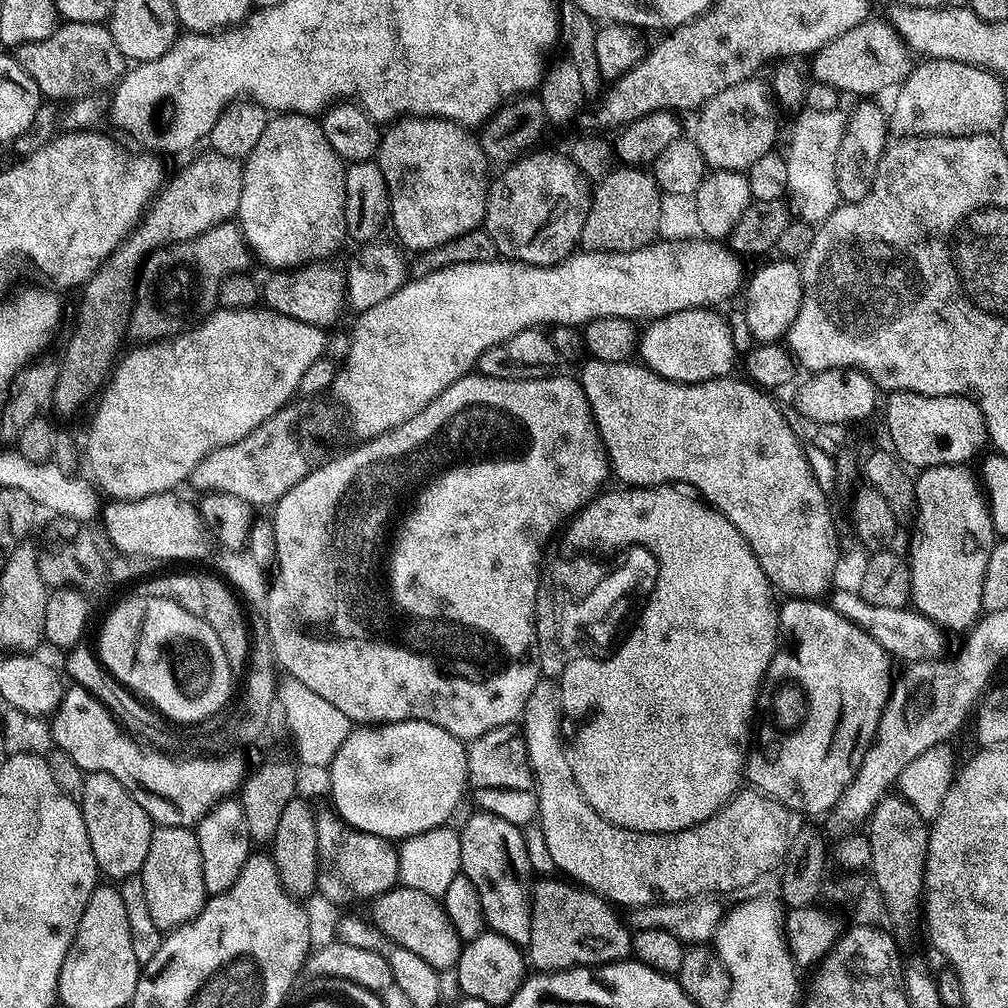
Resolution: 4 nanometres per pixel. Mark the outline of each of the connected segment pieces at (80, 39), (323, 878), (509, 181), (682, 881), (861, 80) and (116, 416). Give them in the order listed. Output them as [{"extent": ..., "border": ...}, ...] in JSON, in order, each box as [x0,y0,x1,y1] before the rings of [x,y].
[{"extent":[14,23,126,102],"border":[[[61,23],[46,38],[20,45],[14,55],[26,74],[34,78],[41,97],[52,102],[80,102],[85,97],[100,94],[103,88],[111,89],[126,71],[126,59],[111,37],[110,28],[103,23]]]},{"extent":[316,811,400,901],"border":[[[335,811],[316,813],[318,830],[318,874],[316,888],[328,900],[371,901],[397,887],[400,879],[400,853],[384,836],[360,832],[345,824]]]},{"extent":[482,151,592,268],"border":[[[533,151],[531,154],[523,155],[520,159],[515,162],[509,163],[508,168],[500,177],[491,181],[488,190],[488,205],[484,211],[484,222],[482,225],[483,231],[490,234],[490,238],[494,242],[497,253],[503,259],[510,260],[518,264],[533,264],[534,266],[542,266],[543,268],[549,268],[552,264],[560,264],[571,256],[573,252],[577,251],[580,243],[580,235],[582,234],[582,226],[586,222],[586,214],[590,210],[592,205],[592,194],[590,191],[590,182],[586,179],[582,173],[578,170],[578,166],[569,158],[567,155],[559,156],[556,152],[536,152]]]},{"extent":[522,678,790,910],"border":[[[542,678],[534,690],[530,690],[530,698],[526,698],[522,731],[532,777],[536,780],[536,810],[542,838],[546,838],[546,850],[550,850],[553,865],[557,869],[561,868],[565,872],[561,873],[569,881],[595,892],[597,896],[603,896],[621,909],[635,910],[647,908],[649,904],[677,904],[679,900],[695,900],[697,896],[736,892],[739,888],[750,887],[755,880],[762,879],[775,868],[777,871],[783,865],[790,847],[789,809],[773,796],[765,796],[752,786],[737,791],[713,816],[686,830],[635,832],[603,820],[578,790],[578,782],[574,782],[572,761],[566,751],[566,744],[564,748],[560,741],[560,720],[562,721],[560,689],[553,681],[551,684],[548,678]]]},{"extent":[811,18,914,98],"border":[[[869,18],[858,26],[838,34],[826,46],[811,53],[812,77],[815,82],[826,82],[842,94],[848,92],[856,98],[876,98],[879,92],[895,89],[903,84],[904,79],[912,73],[914,56],[908,46],[897,35],[895,28],[885,19]]]},{"extent":[88,306,326,500],"border":[[[267,306],[254,308],[220,308],[212,312],[206,319],[188,331],[159,342],[147,343],[145,346],[135,347],[136,350],[129,354],[124,361],[119,361],[107,383],[104,397],[92,420],[92,429],[88,432],[88,464],[92,467],[91,479],[98,485],[99,491],[112,500],[137,500],[153,496],[159,492],[172,492],[180,483],[191,477],[194,466],[206,458],[214,450],[222,446],[230,446],[230,442],[238,442],[238,438],[246,438],[254,426],[262,426],[266,418],[274,415],[279,408],[285,407],[293,395],[297,395],[302,374],[310,367],[310,362],[321,359],[325,355],[326,332],[325,329],[315,328],[306,322],[298,322],[294,318],[286,318],[286,314],[273,312]]]}]

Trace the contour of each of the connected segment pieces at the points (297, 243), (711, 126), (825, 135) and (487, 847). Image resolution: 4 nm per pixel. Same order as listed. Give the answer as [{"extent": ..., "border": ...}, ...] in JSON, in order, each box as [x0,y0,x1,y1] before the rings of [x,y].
[{"extent":[238,114,349,269],"border":[[[276,114],[271,117],[258,138],[258,146],[243,161],[244,185],[242,202],[238,202],[238,225],[251,251],[262,256],[269,269],[298,268],[301,264],[324,262],[332,256],[344,240],[349,239],[346,226],[346,167],[345,161],[326,142],[320,120],[308,114]]]},{"extent":[694,78,776,172],"border":[[[760,78],[738,82],[707,100],[699,109],[700,125],[697,126],[696,133],[694,133],[696,145],[705,165],[712,170],[744,172],[750,166],[754,166],[754,162],[758,162],[762,154],[773,151],[775,144],[772,143],[776,140],[776,116],[772,113],[772,106],[774,107],[774,100],[770,95],[769,85],[765,81],[763,84]]]},{"extent":[786,110,846,226],"border":[[[804,110],[792,128],[792,149],[786,152],[788,161],[788,191],[790,208],[811,226],[818,226],[842,201],[836,181],[838,146],[842,146],[842,134],[846,116],[843,111],[822,114],[818,110]]]},{"extent":[459,810,532,946],"border":[[[483,810],[476,813],[459,829],[462,858],[460,871],[478,890],[478,902],[482,902],[485,925],[502,938],[517,946],[530,942],[530,879],[532,867],[526,854],[523,831],[517,825],[506,822]]]}]

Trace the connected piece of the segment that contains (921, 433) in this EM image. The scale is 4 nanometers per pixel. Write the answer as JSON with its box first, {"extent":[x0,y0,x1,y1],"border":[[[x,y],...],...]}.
{"extent":[882,392,989,470],"border":[[[888,392],[886,398],[888,401],[883,401],[882,412],[884,408],[884,420],[888,423],[888,436],[892,439],[891,447],[894,449],[895,455],[899,457],[905,465],[911,466],[913,464],[916,470],[923,470],[925,468],[933,468],[934,466],[946,466],[947,464],[958,464],[961,466],[967,465],[968,459],[979,450],[983,444],[989,443],[988,439],[988,427],[984,421],[984,416],[980,413],[980,408],[976,404],[975,400],[966,396],[923,396],[917,392]]]}

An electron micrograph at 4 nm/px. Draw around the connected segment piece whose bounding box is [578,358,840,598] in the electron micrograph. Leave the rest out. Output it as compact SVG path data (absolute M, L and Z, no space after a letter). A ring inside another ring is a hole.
M585 359L585 364L578 371L578 379L586 398L590 402L592 417L596 423L596 430L600 435L600 441L604 445L604 453L608 456L608 467L613 477L617 476L624 486L634 488L655 488L657 486L676 486L689 484L693 493L699 494L711 507L720 512L736 527L738 534L746 538L754 558L758 558L758 566L766 574L769 584L773 589L780 588L792 598L818 598L822 592L827 593L833 587L832 579L836 576L836 567L840 564L840 536L836 533L836 524L832 521L832 510L828 506L826 495L819 489L818 482L807 464L804 454L804 444L790 430L784 417L781 405L771 400L767 391L757 388L750 382L732 380L733 378L721 378L719 380L707 380L697 384L679 384L673 380L666 380L649 371L638 362L602 362L601 360Z

